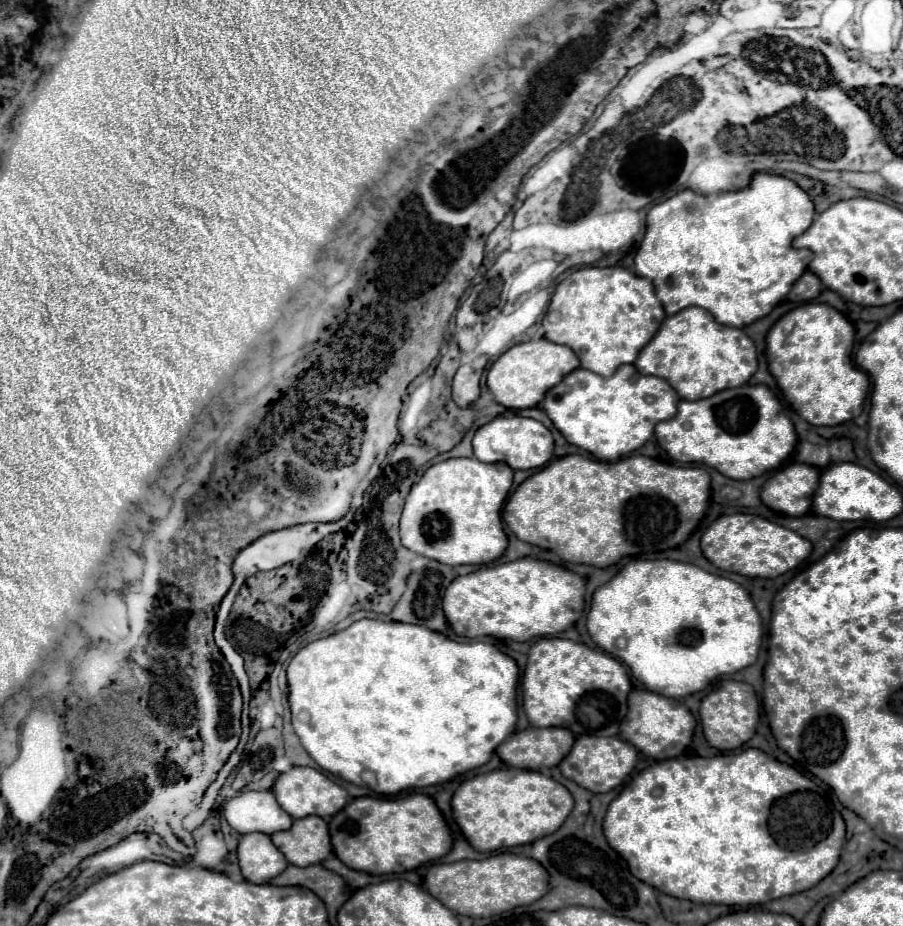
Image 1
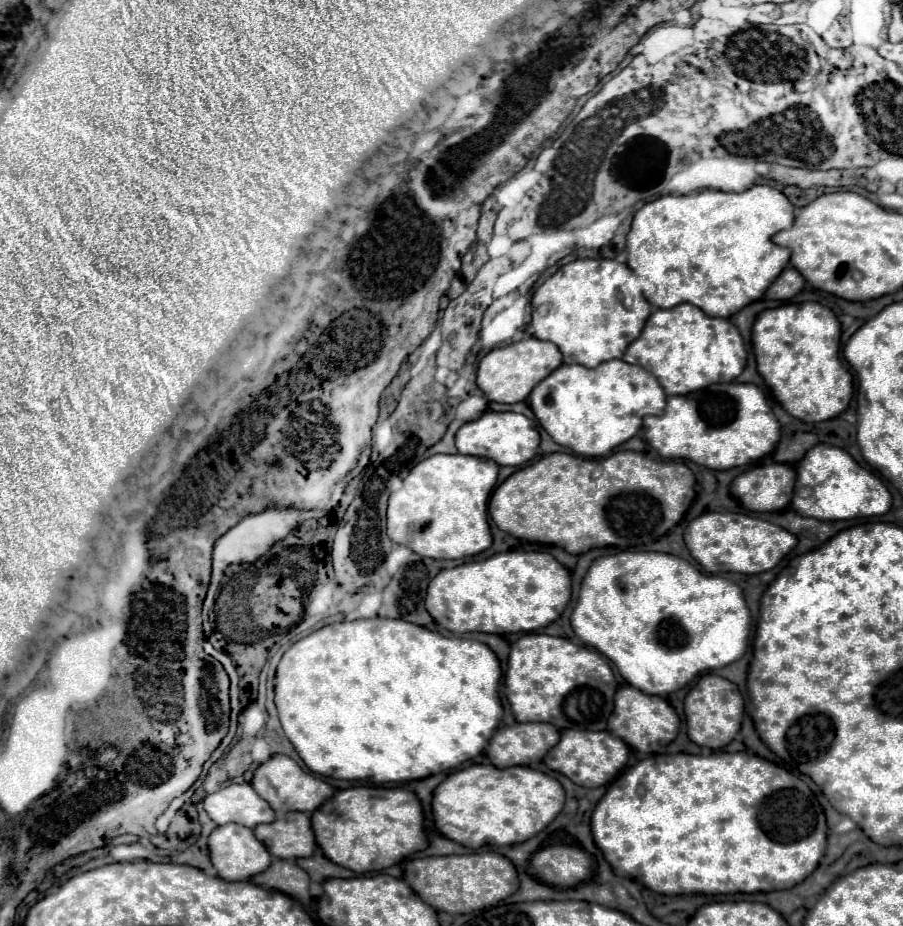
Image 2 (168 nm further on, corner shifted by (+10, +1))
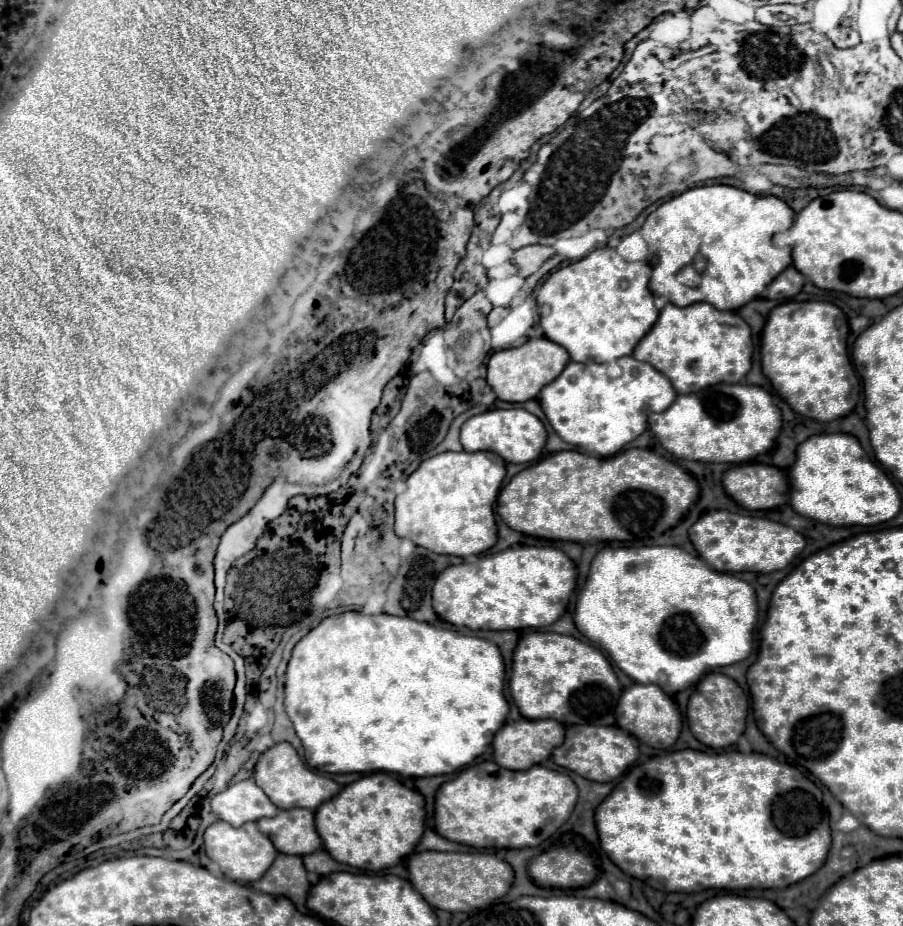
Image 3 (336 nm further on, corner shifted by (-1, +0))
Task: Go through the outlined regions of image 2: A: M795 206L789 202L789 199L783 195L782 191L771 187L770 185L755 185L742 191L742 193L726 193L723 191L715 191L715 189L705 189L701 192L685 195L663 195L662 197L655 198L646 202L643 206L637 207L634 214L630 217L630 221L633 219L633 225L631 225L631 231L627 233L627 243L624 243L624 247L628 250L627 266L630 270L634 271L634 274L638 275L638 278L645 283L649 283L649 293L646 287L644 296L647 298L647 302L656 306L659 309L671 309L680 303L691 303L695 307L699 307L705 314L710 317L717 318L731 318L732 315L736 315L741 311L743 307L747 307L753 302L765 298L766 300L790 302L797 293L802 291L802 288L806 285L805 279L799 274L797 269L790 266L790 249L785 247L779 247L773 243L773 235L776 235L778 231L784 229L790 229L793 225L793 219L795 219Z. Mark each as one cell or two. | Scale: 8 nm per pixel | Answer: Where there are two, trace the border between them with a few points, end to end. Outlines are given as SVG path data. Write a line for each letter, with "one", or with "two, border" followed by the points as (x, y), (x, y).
A: two, border (788, 264), (768, 285), (763, 293), (764, 297)

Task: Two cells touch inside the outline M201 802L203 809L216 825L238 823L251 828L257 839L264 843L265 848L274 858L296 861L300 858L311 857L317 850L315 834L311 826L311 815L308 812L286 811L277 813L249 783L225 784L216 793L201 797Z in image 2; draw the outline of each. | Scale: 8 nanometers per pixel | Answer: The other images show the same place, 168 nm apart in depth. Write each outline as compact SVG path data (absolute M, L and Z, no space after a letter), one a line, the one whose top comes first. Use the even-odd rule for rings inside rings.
M249 783L225 784L216 793L201 797L201 802L216 825L238 823L253 830L256 825L275 821L277 814Z
M302 811L280 812L275 821L256 825L253 831L271 856L296 861L317 850L310 816Z

